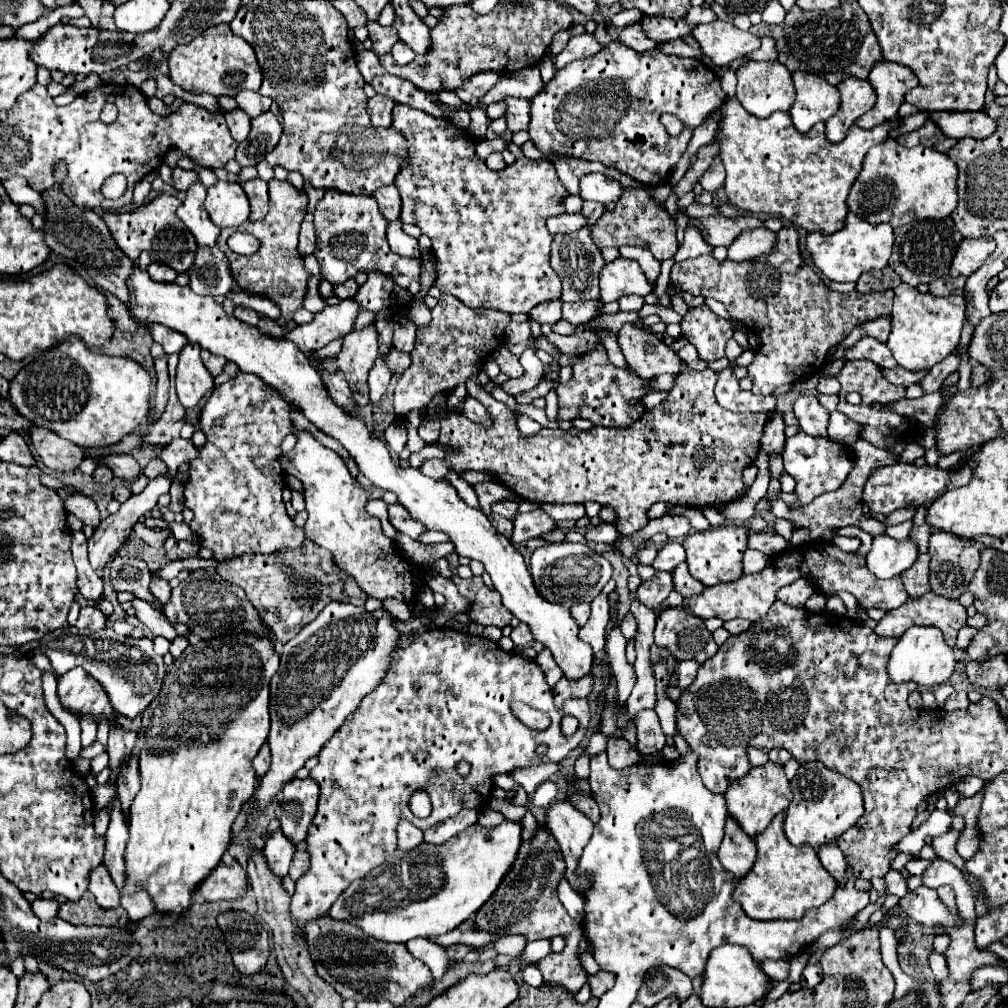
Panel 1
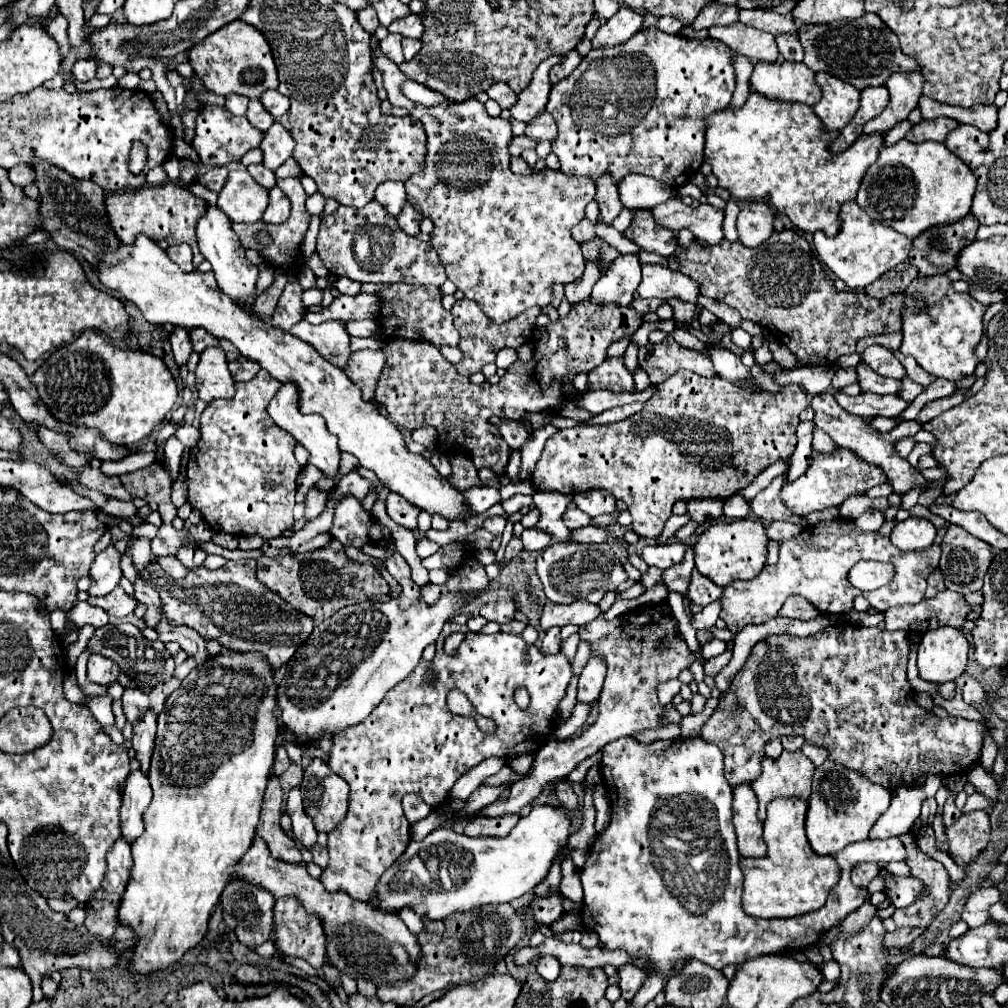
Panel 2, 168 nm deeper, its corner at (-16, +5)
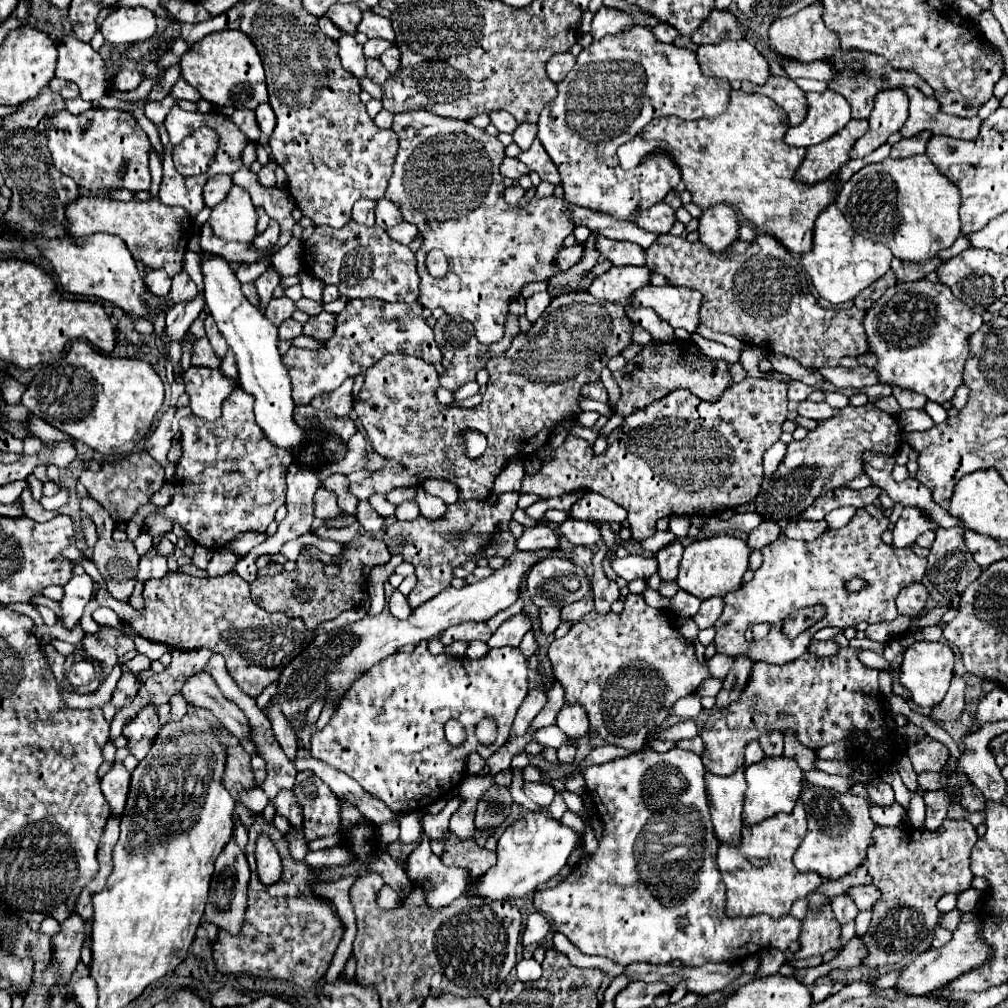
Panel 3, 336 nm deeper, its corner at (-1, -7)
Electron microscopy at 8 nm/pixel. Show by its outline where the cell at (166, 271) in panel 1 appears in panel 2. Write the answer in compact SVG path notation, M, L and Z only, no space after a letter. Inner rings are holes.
M186 244L170 246L170 248L166 250L166 254L168 254L170 260L172 260L174 264L178 264L184 272L192 272L192 270L194 270L194 266L192 266L192 250L190 250L190 246L186 246Z

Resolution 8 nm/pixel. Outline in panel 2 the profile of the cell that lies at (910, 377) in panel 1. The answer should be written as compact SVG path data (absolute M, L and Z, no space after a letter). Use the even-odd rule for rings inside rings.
M878 344L866 348L860 354L860 362L864 366L870 366L880 376L890 376L890 378L898 378L898 380L906 376L904 366L896 360L896 356L888 348L878 346Z

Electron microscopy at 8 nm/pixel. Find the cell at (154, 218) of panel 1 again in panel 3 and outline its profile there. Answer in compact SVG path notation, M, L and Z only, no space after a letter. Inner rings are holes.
M81 196L77 202L69 204L69 222L73 222L69 228L73 230L73 238L87 238L97 232L115 234L125 240L135 260L145 262L149 268L165 268L171 278L183 270L183 254L195 234L189 212L181 206L163 206L159 198L121 202L113 198Z

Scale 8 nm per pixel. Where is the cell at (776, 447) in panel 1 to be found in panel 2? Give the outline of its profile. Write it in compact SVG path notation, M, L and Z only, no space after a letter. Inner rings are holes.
M778 476L772 480L772 484L768 488L764 488L762 492L756 494L756 498L752 500L752 514L756 518L760 518L762 522L776 522L776 520L784 520L784 522L794 522L794 524L800 524L802 518L792 514L792 510L788 510L778 494L780 494L780 488L784 486L784 476Z

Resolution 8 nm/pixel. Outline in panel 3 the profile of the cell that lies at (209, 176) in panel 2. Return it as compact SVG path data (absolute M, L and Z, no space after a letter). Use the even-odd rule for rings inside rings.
M213 176L207 180L205 188L203 188L203 200L207 208L217 206L229 192L229 188L233 186L231 176Z

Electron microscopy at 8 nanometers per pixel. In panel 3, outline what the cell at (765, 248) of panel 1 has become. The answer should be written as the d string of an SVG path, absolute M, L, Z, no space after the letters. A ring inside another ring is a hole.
M727 204L707 208L699 218L697 230L705 246L709 246L715 252L727 250L735 240L739 240L737 212Z

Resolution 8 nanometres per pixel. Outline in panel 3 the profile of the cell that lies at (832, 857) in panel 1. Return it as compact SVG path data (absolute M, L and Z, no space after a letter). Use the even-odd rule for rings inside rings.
M843 892L831 900L831 910L841 924L847 924L849 920L853 920L859 914L857 906L853 904L853 898L847 892Z

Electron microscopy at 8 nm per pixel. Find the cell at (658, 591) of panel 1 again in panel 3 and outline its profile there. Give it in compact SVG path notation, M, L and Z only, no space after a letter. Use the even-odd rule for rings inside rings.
M673 542L657 552L659 562L659 576L663 582L675 582L677 580L677 568L683 556L683 546L679 542Z

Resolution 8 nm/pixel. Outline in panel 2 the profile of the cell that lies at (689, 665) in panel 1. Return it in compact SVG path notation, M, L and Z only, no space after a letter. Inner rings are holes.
M730 650L722 652L722 654L716 656L716 658L710 658L710 660L704 664L704 674L706 674L706 676L716 676L716 674L730 662L730 658L732 658Z

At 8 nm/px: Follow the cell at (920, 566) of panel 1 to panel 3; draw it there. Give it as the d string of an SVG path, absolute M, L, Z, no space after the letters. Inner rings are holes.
M923 584L907 586L897 596L897 610L899 610L899 614L905 614L905 616L917 616L923 612L927 598L929 598L929 594Z

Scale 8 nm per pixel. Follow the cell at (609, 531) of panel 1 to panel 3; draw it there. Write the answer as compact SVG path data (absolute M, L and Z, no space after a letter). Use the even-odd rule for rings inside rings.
M551 526L525 528L525 534L517 540L517 550L539 552L539 550L559 550L559 534Z

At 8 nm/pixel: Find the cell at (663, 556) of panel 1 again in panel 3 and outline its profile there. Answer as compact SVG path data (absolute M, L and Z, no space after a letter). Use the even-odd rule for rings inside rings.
M641 554L627 556L627 558L615 558L613 570L617 576L625 578L627 582L635 578L649 580L657 572L657 560L653 556L641 556Z

